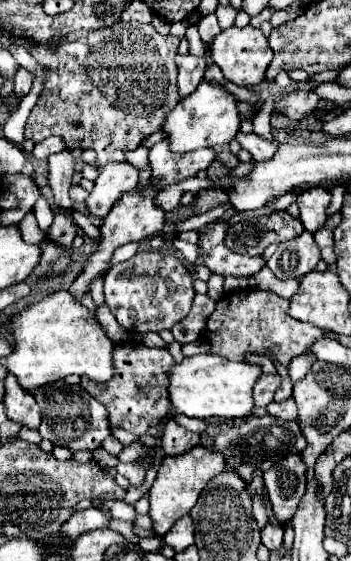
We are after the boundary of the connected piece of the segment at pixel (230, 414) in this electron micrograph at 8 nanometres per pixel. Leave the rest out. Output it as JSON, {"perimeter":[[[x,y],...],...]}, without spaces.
{"perimeter":[[[197,354],[175,364],[169,372],[169,400],[177,412],[193,418],[243,418],[251,414],[253,386],[261,376],[261,366],[247,362],[233,362],[219,354]]]}

